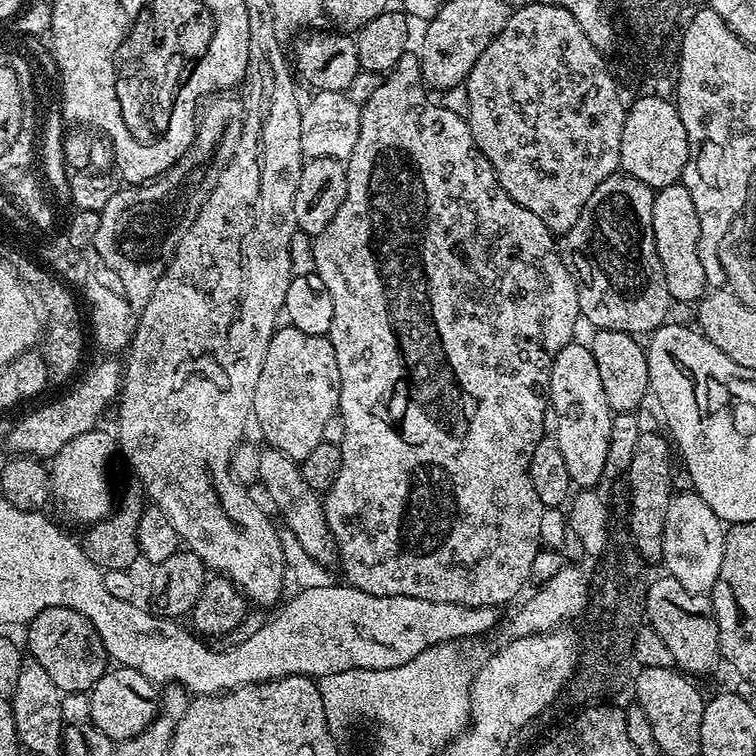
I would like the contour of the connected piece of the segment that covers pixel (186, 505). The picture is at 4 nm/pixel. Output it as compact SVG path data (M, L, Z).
M244 144L244 152L234 150L234 154L230 158L230 162L226 166L226 170L222 170L222 174L218 178L218 182L214 186L214 190L206 198L206 202L202 206L202 210L198 214L198 218L194 218L194 222L190 226L190 230L186 230L186 234L182 238L182 242L179 246L176 247L176 253L172 255L171 260L167 261L166 267L157 275L156 285L154 290L150 294L150 302L146 302L146 310L142 310L142 318L138 322L136 327L136 333L132 336L132 342L130 347L127 349L126 363L123 365L123 388L119 393L118 397L118 407L120 406L120 425L117 426L116 430L114 429L115 435L118 437L118 452L121 456L124 455L128 459L128 464L133 468L135 479L141 480L144 484L144 490L147 496L147 499L151 501L155 507L162 510L162 514L166 514L170 518L170 526L174 526L174 530L180 535L181 545L187 551L192 552L197 556L197 558L203 562L205 569L211 570L213 573L219 574L221 576L227 576L241 592L244 593L245 597L253 605L256 604L272 604L280 596L280 591L284 588L284 580L286 582L286 569L283 560L283 550L282 544L280 542L281 535L276 534L276 528L272 524L264 524L268 520L268 516L264 513L265 505L255 500L254 497L248 496L249 489L245 485L241 484L239 481L232 476L231 458L234 454L237 447L239 447L241 441L245 439L246 434L244 431L247 430L248 424L250 428L250 417L252 416L252 403L254 402L254 386L258 386L258 372L262 370L262 362L266 358L266 346L270 346L270 338L277 330L278 321L276 319L281 319L283 310L284 310L284 299L286 298L286 290L288 289L288 284L292 281L294 275L294 269L292 269L292 235L297 235L298 229L296 223L294 222L294 190L298 186L298 178L300 177L300 171L304 168L304 161L306 157L304 151L302 150L302 144Z

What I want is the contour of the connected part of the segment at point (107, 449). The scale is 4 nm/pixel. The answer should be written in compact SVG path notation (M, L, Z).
M95 428L70 440L50 464L50 492L59 506L74 520L82 524L96 523L109 515L114 498L110 496L108 466L116 452L115 437Z

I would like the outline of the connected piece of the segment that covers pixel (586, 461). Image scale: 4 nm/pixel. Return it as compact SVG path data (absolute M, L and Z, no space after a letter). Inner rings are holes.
M573 342L558 350L550 374L548 398L551 415L556 415L554 435L573 485L580 490L595 489L596 483L605 479L606 450L610 446L610 422L614 413L606 402L598 362L594 362L594 354L587 343Z

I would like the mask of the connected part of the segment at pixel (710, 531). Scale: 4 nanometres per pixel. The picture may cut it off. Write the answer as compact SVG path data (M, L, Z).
M680 490L670 502L666 517L665 540L662 542L662 564L667 575L674 577L686 590L711 593L718 582L718 570L722 570L722 550L726 542L726 522L702 502L695 490Z

